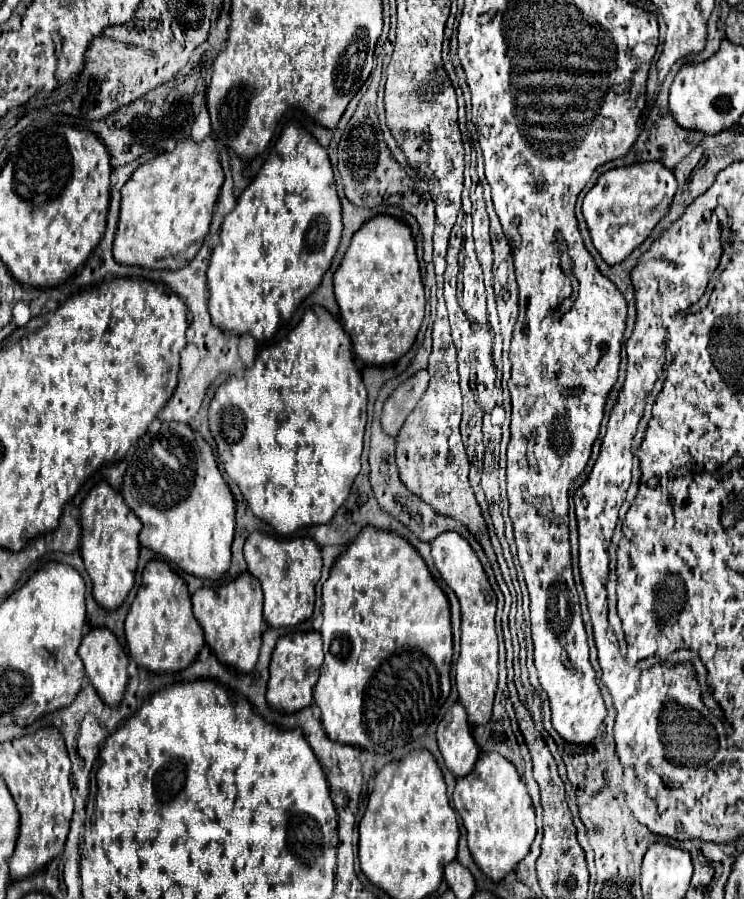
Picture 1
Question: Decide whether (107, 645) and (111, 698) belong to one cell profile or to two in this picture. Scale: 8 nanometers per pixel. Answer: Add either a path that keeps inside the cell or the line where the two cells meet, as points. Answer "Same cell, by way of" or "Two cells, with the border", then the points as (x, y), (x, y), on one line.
Same cell, by way of (110, 697)

